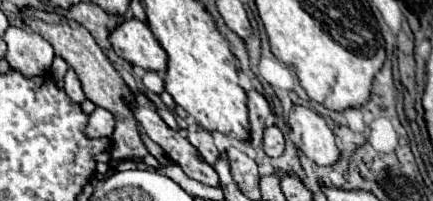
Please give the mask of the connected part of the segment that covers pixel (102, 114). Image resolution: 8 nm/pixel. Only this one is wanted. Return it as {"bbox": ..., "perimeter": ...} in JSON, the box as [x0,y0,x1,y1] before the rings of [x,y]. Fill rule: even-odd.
{"bbox":[87,107,115,137],"perimeter":[[[95,107],[95,111],[89,115],[87,135],[89,137],[111,137],[113,127],[115,127],[113,115],[103,107]]]}

